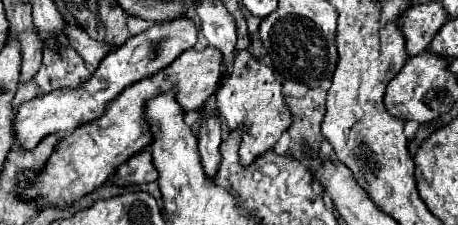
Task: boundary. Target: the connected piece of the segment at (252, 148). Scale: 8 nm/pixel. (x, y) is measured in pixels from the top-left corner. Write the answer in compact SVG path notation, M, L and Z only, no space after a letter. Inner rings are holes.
M240 50L234 60L234 74L226 80L226 84L216 92L218 112L222 118L226 118L228 128L234 130L240 124L246 126L244 140L240 146L240 162L250 164L258 154L264 154L270 150L282 132L292 124L292 112L286 104L282 84L274 76L274 72L264 66L256 56L252 56L248 50Z

